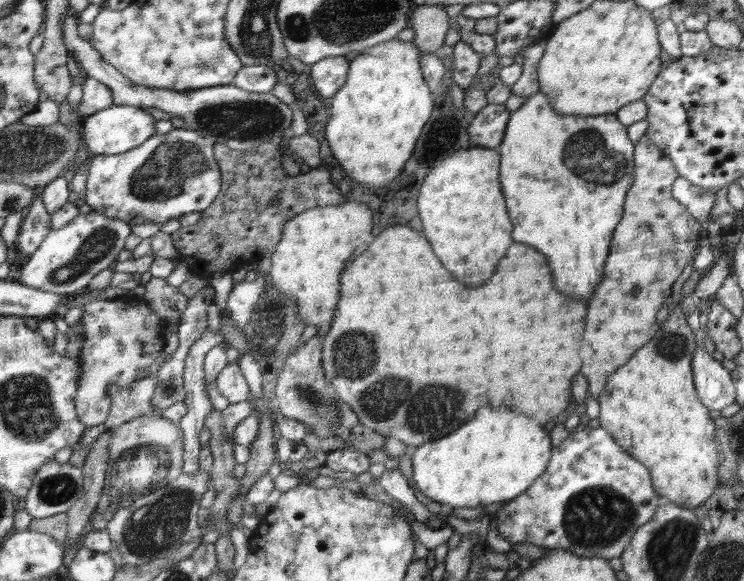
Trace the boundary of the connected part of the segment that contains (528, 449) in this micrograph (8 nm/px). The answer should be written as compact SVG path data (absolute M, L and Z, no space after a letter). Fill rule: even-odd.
M506 406L480 408L480 412L476 412L476 416L464 424L464 428L452 432L452 436L444 436L436 442L427 442L411 450L416 488L445 507L472 508L516 499L546 470L552 450L550 437L532 416L512 412Z

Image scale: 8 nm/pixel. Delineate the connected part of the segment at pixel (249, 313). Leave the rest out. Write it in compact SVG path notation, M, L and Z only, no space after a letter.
M259 274L254 282L244 280L235 284L228 296L226 308L230 311L230 320L233 326L238 327L242 332L248 320L254 316L255 304L259 302L264 286L264 278Z

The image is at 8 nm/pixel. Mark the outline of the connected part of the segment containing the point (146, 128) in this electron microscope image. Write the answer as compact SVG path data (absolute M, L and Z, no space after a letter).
M114 105L83 120L84 142L96 155L119 155L134 150L157 135L157 122L146 109L132 105Z

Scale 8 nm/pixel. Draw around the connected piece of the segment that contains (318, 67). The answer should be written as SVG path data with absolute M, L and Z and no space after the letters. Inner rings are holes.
M345 55L328 56L308 67L316 92L328 101L340 90L347 77L350 61Z

